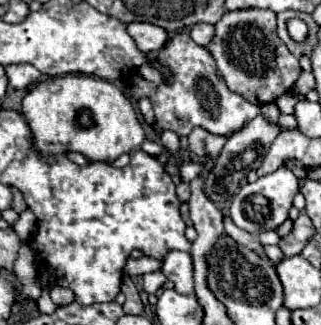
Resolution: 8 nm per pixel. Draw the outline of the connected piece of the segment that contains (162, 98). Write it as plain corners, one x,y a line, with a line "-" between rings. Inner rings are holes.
188,33
172,35
154,61
138,67
136,75
130,79
128,91
134,101
148,97
154,105
158,127
174,131
178,137
188,135
194,127
204,127
214,135
232,135
260,113
260,105
242,99
242,95
234,95
234,91
226,87
210,51
206,47
198,47
-
154,63
168,67
174,83
166,83
164,73
154,67
-
196,95
200,95
200,99

